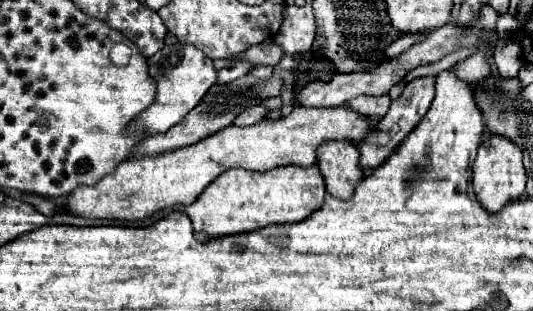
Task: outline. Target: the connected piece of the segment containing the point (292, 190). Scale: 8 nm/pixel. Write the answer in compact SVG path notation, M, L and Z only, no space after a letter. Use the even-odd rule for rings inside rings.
M280 166L268 172L234 168L208 184L208 188L188 208L184 208L184 212L190 216L196 236L200 240L208 240L228 234L252 232L272 224L302 222L324 204L324 196L324 178L316 166Z

